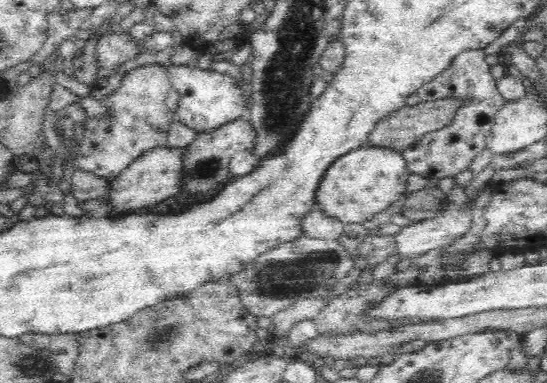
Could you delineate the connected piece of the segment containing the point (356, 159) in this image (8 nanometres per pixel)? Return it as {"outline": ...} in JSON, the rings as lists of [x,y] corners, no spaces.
{"outline":[[[376,146],[358,148],[339,157],[319,182],[314,195],[315,208],[343,223],[359,225],[371,221],[377,213],[389,209],[395,201],[400,201],[410,172],[402,153]]]}

